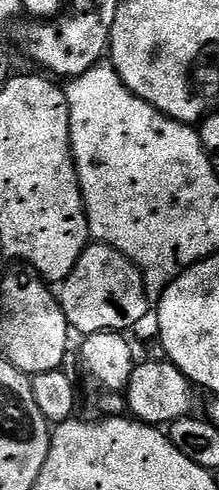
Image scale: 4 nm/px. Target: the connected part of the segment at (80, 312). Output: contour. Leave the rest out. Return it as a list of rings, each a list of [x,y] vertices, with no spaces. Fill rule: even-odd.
[[[96,241],[90,242],[85,252],[79,257],[73,272],[66,277],[65,282],[59,287],[61,307],[65,310],[70,328],[76,334],[78,331],[78,336],[81,337],[94,335],[100,331],[128,332],[128,327],[135,326],[148,311],[150,314],[151,303],[145,300],[145,295],[147,296],[145,277],[139,268],[123,253],[119,253],[113,247],[108,247],[106,243]]]

